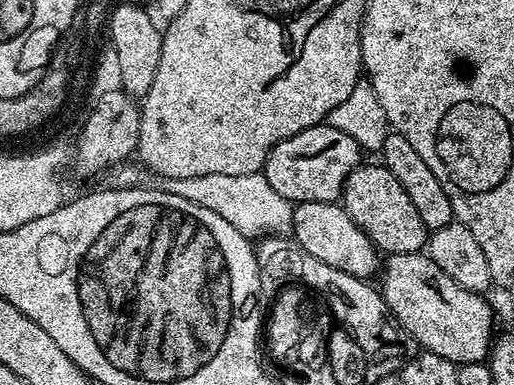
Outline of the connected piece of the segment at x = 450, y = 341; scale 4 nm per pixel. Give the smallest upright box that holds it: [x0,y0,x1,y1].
[380,251,496,366]

